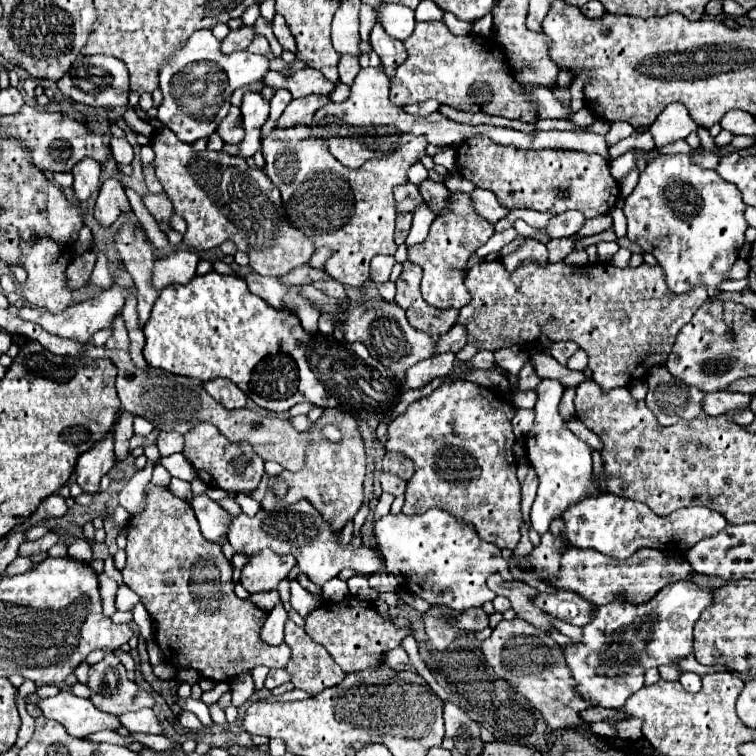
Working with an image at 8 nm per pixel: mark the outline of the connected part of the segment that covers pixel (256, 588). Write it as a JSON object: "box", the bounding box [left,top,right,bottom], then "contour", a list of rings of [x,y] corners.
{"box":[241,550,295,592],"contour":[[[261,550],[249,556],[249,562],[241,570],[241,584],[247,592],[271,592],[287,578],[289,570],[295,566],[295,558],[279,556],[271,550]]]}

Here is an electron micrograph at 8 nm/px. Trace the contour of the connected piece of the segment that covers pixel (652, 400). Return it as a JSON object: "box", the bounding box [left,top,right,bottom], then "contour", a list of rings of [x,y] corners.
{"box":[645,366,707,426],"contour":[[[653,366],[647,374],[647,382],[649,392],[645,402],[661,426],[671,426],[679,420],[707,418],[703,410],[705,392],[671,376],[667,366]]]}

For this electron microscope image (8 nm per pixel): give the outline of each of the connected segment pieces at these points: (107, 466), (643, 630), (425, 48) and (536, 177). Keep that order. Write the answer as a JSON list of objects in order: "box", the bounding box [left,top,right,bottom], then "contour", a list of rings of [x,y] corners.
[{"box":[75,434,117,494],"contour":[[[107,434],[101,442],[95,444],[93,450],[85,452],[77,460],[75,476],[77,484],[83,488],[87,494],[99,494],[99,482],[101,478],[117,464],[115,452],[113,452],[113,436]]]},{"box":[565,582,713,708],"contour":[[[675,582],[659,590],[655,598],[645,604],[633,606],[627,602],[611,602],[605,606],[595,608],[593,620],[583,628],[583,644],[573,644],[565,648],[567,666],[573,672],[575,682],[579,684],[579,694],[583,698],[593,700],[597,706],[603,708],[621,708],[631,694],[643,688],[643,674],[651,666],[661,664],[675,664],[675,660],[693,652],[693,626],[699,614],[713,602],[713,588],[699,588],[695,582]]]},{"box":[391,22,539,124],"contour":[[[417,22],[415,32],[403,44],[409,58],[391,78],[391,102],[395,106],[419,104],[435,98],[437,102],[463,112],[483,112],[527,124],[535,124],[539,120],[535,100],[515,82],[497,40],[479,38],[477,34],[455,36],[443,22]]]},{"box":[457,136,619,218],"contour":[[[487,136],[461,142],[457,150],[457,170],[479,188],[491,190],[503,206],[529,208],[537,212],[561,214],[581,210],[587,218],[609,214],[619,200],[619,182],[609,174],[609,162],[599,154],[575,150],[521,150],[501,146]]]}]

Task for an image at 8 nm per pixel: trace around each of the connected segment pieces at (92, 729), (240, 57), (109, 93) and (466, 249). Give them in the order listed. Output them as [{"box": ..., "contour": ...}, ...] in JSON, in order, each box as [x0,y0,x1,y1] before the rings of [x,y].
[{"box":[29,690,121,738],"contour":[[[61,690],[57,696],[45,700],[39,700],[35,694],[31,694],[29,702],[35,702],[43,710],[45,718],[57,720],[73,738],[87,738],[99,730],[115,732],[121,728],[117,716],[97,710],[91,700],[79,698],[67,690]]]},{"box":[157,30,269,144],"contour":[[[197,30],[191,34],[187,44],[175,50],[163,64],[159,84],[163,90],[163,102],[157,108],[157,120],[173,130],[181,142],[193,144],[211,136],[219,122],[229,114],[231,94],[247,84],[261,82],[263,74],[269,70],[269,60],[265,56],[251,54],[247,50],[225,56],[219,50],[219,44],[221,42],[211,34],[211,30]]]},{"box":[57,56,129,108],"contour":[[[83,56],[75,66],[57,82],[63,96],[73,102],[93,108],[117,108],[129,102],[129,74],[123,62],[113,56]]]},{"box":[409,192,495,310],"contour":[[[451,192],[449,208],[437,214],[435,222],[431,224],[431,232],[427,240],[409,248],[409,260],[423,268],[421,292],[431,306],[439,310],[447,310],[447,308],[463,308],[465,304],[471,302],[471,294],[463,282],[467,272],[467,262],[471,254],[491,238],[493,232],[495,232],[493,224],[475,212],[469,194]]]}]

